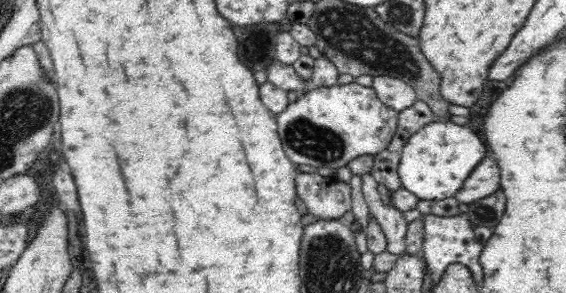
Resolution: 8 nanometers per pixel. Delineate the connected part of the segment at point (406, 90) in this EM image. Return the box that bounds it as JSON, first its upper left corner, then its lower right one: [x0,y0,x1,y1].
[372,75,416,111]

